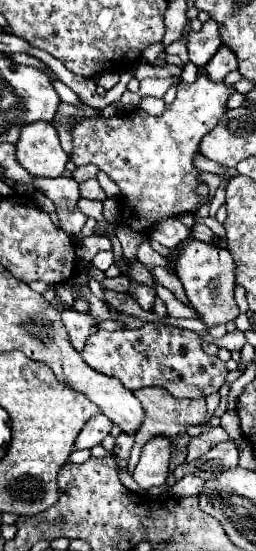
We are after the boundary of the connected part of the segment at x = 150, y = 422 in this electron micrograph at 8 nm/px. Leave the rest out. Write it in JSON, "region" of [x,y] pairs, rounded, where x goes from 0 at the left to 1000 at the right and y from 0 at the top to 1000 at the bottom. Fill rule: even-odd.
{"region":[[[570,702],[570,706],[539,706],[523,710],[523,717],[539,721],[539,728],[555,731],[563,739],[563,764],[547,771],[547,779],[531,782],[523,789],[523,811],[516,811],[516,822],[508,822],[508,831],[500,835],[500,855],[508,862],[520,862],[520,855],[539,840],[539,829],[547,829],[547,815],[555,808],[609,793],[609,789],[648,789],[656,797],[680,797],[703,782],[727,782],[734,771],[773,771],[781,764],[813,760],[813,750],[805,750],[805,731],[797,724],[688,724],[672,721],[648,706],[625,706],[625,702]]]}

